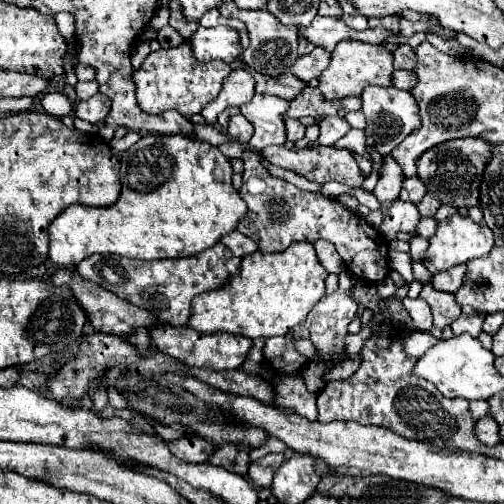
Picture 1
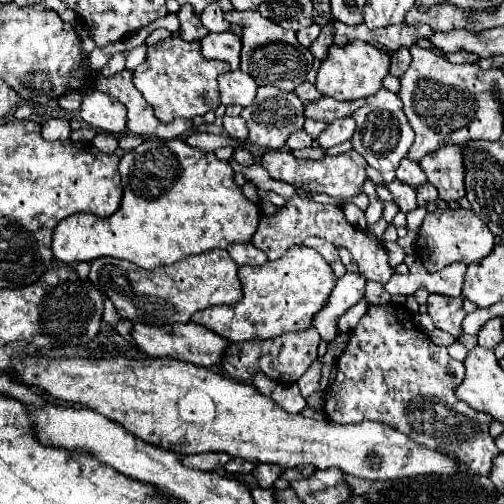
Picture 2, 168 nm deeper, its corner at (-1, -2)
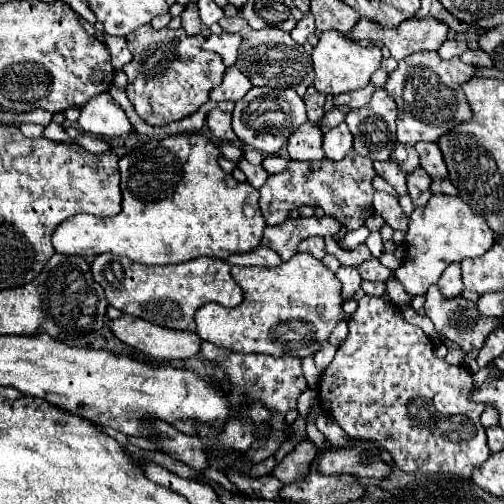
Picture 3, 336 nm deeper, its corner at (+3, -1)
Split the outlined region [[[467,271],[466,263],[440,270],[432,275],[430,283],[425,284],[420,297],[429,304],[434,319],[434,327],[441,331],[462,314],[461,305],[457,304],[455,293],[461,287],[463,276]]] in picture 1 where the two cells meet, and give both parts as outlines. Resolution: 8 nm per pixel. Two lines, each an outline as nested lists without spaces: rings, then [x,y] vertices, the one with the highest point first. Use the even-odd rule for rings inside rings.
[[[466,263],[452,266],[447,270],[440,270],[437,274],[432,275],[430,285],[432,285],[434,290],[455,294],[461,287],[465,271],[467,271]]]
[[[430,283],[425,284],[420,297],[429,304],[434,319],[434,327],[441,331],[450,327],[451,323],[462,314],[461,305],[457,304],[455,294],[434,290]]]

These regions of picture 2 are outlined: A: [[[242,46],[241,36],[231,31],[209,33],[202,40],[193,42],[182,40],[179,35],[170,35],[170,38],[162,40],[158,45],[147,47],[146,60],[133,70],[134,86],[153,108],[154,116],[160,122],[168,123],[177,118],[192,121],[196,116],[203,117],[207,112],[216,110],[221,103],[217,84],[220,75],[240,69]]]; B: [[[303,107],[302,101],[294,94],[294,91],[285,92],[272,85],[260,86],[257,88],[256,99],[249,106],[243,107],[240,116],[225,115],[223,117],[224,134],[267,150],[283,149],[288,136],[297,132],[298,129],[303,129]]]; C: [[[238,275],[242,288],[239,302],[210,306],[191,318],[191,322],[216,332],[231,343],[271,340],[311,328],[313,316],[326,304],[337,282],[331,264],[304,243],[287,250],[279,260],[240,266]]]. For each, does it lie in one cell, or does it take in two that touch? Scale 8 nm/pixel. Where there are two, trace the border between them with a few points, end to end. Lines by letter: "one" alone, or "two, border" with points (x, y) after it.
A: two, border (200, 41), (200, 52), (205, 59), (220, 59), (231, 70)
B: two, border (240, 116), (245, 122), (248, 132), (247, 141)
C: one

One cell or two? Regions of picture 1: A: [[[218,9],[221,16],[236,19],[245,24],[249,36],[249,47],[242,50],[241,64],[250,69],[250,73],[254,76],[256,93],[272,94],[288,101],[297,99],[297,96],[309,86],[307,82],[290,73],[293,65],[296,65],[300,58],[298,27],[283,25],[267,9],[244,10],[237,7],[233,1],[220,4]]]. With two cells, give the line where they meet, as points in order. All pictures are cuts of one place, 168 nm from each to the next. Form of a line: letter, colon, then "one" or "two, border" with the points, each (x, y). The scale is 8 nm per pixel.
A: two, border (250, 70), (253, 69), (258, 73), (273, 77), (289, 73)

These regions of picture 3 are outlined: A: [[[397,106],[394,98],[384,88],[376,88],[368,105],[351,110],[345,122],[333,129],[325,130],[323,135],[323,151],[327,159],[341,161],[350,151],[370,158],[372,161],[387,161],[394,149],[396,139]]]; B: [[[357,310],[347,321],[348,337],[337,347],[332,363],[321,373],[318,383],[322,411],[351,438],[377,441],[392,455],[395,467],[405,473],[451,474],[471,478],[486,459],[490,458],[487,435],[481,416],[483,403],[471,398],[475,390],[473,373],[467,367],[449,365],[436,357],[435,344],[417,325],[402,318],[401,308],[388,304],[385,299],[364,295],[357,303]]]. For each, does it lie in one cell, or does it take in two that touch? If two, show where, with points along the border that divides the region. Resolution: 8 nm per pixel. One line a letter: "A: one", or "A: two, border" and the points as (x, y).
A: two, border (345, 122), (352, 136), (353, 149)
B: one

